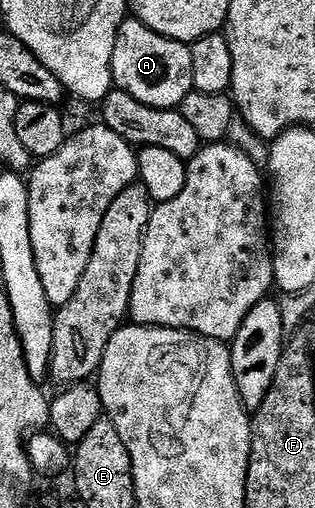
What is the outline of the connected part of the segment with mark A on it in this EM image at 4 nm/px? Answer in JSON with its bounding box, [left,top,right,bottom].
[112,19,193,109]

